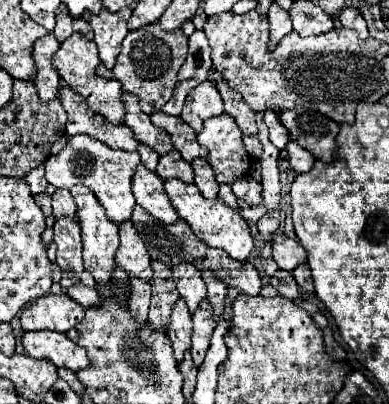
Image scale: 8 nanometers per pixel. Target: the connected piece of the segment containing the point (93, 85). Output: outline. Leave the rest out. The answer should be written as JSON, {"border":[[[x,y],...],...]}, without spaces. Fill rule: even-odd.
{"border":[[[73,32],[61,46],[59,52],[55,54],[55,68],[59,72],[59,76],[81,96],[85,96],[89,108],[93,108],[97,114],[105,116],[109,122],[113,124],[121,124],[125,120],[125,104],[121,102],[123,98],[123,86],[117,80],[105,80],[101,76],[97,76],[95,68],[101,64],[99,54],[97,54],[97,46],[93,40],[87,40],[85,36]]]}

